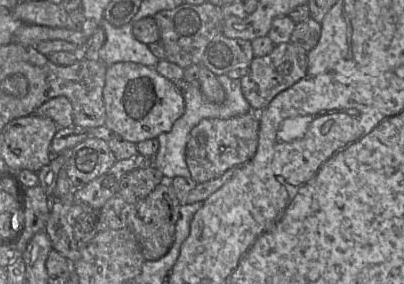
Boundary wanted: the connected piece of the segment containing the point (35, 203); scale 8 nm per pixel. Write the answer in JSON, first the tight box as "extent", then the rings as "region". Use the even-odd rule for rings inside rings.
{"extent":[16,185,52,254],"region":[[[40,185],[28,187],[26,200],[26,224],[23,234],[17,243],[16,254],[21,253],[31,238],[40,231],[45,231],[52,199]]]}

